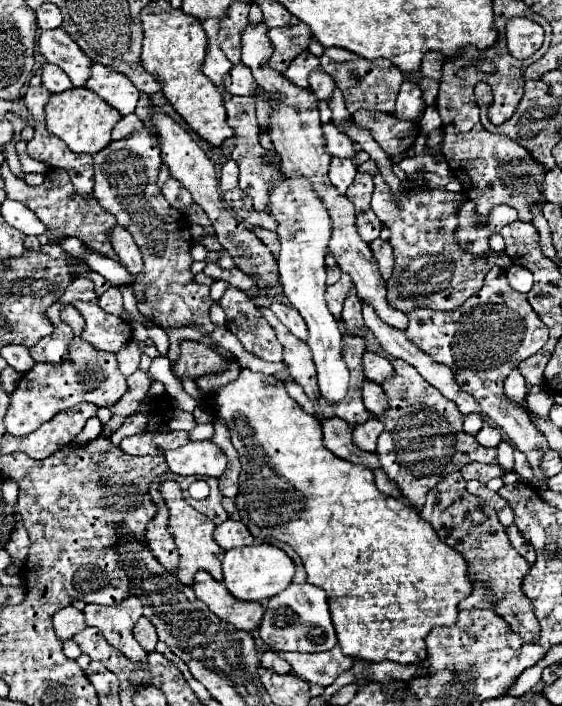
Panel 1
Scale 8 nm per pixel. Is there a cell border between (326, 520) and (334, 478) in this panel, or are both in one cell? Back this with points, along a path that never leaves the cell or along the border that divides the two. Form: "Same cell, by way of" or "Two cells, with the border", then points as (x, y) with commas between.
Same cell, by way of (330, 500)

